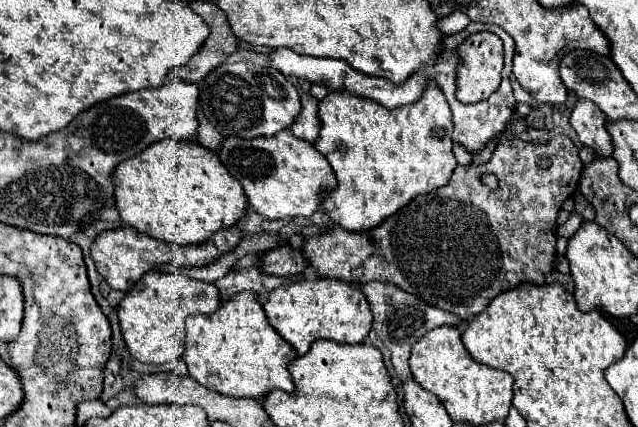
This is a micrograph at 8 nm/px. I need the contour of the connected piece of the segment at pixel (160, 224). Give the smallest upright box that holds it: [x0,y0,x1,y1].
[115,141,249,245]

